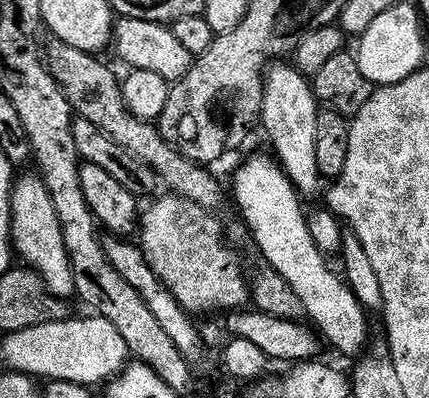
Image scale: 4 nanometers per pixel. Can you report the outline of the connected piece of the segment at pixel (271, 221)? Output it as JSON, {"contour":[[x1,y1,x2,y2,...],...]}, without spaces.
{"contour":[[253,155,238,165,233,175,233,199,265,258,262,260,273,267,291,289,295,289,295,297,303,301,305,319,314,323,310,324,319,332,320,338,345,355,360,356,370,338,365,325,366,310,344,278,329,268,330,260,316,247,308,232,306,214,301,213,301,201,292,181,266,155]]}

